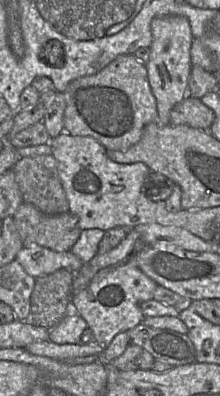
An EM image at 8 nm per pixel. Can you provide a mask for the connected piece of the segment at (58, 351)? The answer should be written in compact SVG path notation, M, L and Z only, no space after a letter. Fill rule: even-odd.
M51 340L36 341L25 347L35 355L46 356L53 359L73 359L88 355L99 355L104 347L93 341L87 344L58 344Z

